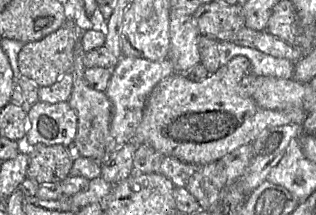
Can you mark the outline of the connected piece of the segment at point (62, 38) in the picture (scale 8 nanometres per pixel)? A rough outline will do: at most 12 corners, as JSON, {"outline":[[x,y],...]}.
{"outline":[[60,28],[23,45],[18,67],[39,87],[73,66],[80,31]]}

